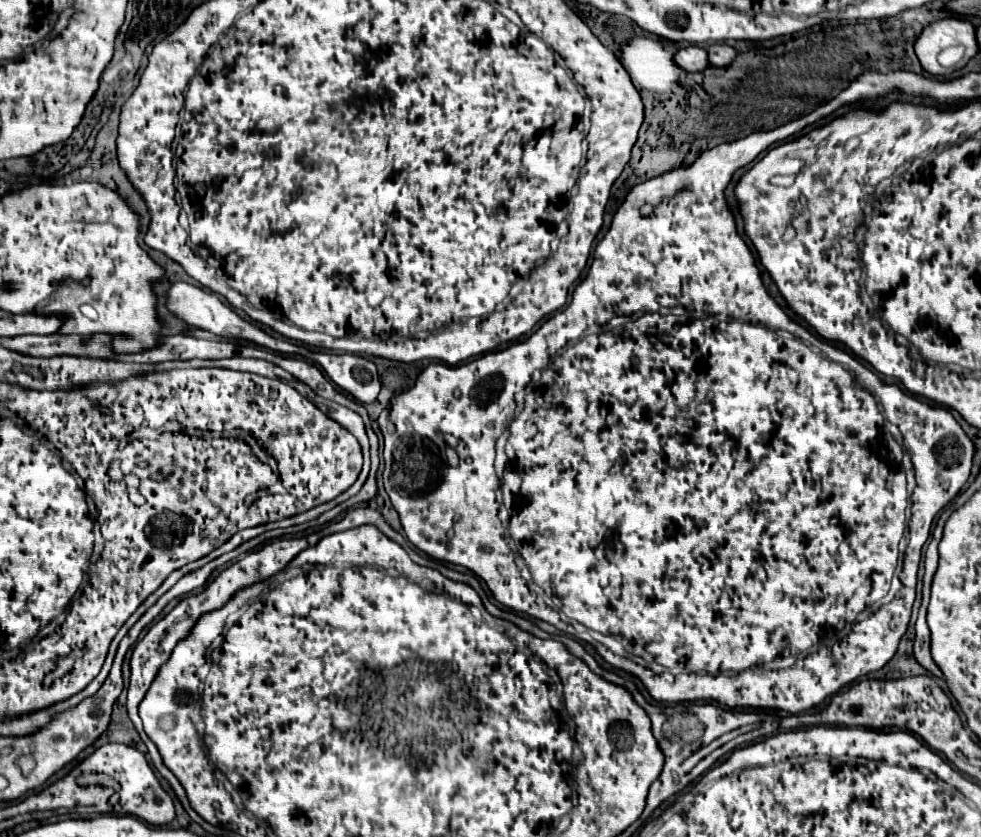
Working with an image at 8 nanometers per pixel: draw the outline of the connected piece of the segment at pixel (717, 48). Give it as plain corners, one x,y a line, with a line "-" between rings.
712,45
708,49
708,61
714,67
726,67
734,59
734,49
730,45

